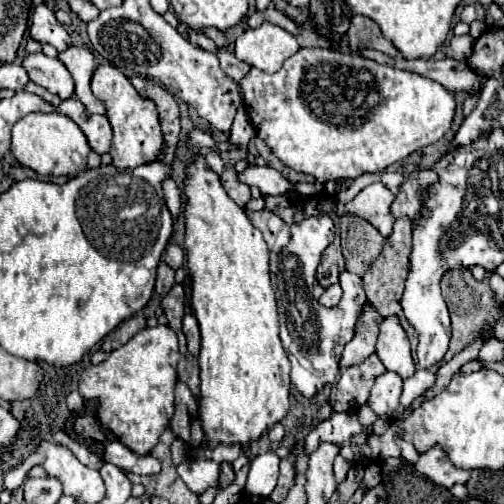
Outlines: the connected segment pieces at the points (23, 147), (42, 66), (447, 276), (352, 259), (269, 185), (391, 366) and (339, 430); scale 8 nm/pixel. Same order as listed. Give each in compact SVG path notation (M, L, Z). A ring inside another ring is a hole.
M59 112L27 114L13 126L11 154L23 166L35 170L41 176L77 176L79 172L86 170L89 152L91 152L91 146L85 138L83 130L71 118L67 118ZM73 154L81 156L79 164L73 160Z
M39 52L39 54L27 54L23 66L29 72L29 78L35 84L47 88L51 94L57 94L61 100L73 96L75 82L65 64L61 64L61 60L49 58L43 52Z
M455 268L445 272L441 278L441 290L451 314L451 344L449 352L445 354L445 360L449 360L483 332L485 322L489 322L489 326L495 326L501 316L501 306L493 300L493 292L487 282L477 282L467 268Z
M359 216L341 218L341 248L349 272L363 276L381 254L383 242L385 238L367 220Z
M249 166L245 172L239 174L241 182L247 182L249 186L257 186L265 196L277 196L281 192L301 192L303 196L313 196L323 192L323 184L303 184L303 182L289 182L283 178L277 170L271 166Z
M389 316L383 320L377 338L377 356L387 370L397 372L403 380L415 374L409 336L397 316Z
M339 412L333 414L329 420L321 422L317 428L313 428L307 436L303 436L297 446L303 448L307 454L315 452L321 442L333 442L333 444L347 444L355 434L361 434L363 426L357 420L357 414L353 412Z

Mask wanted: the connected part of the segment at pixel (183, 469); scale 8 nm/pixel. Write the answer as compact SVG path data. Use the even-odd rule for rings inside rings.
M189 458L177 466L177 472L181 480L187 484L191 492L203 494L207 488L217 486L219 478L219 464L213 460L201 460L201 458Z

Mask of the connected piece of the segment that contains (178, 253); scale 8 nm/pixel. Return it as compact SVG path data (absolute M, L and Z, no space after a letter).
M169 244L167 246L167 250L165 250L165 254L163 254L163 262L167 264L167 266L171 266L173 270L177 270L181 264L183 264L183 250L177 246L177 244Z

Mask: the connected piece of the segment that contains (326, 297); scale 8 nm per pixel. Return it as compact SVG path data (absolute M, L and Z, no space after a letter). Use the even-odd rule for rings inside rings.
M333 284L333 286L329 286L323 294L321 294L321 298L319 298L319 304L321 306L327 306L327 308L331 308L331 306L335 306L335 304L339 304L339 300L341 300L341 294L343 294L343 290L341 290L341 284Z

